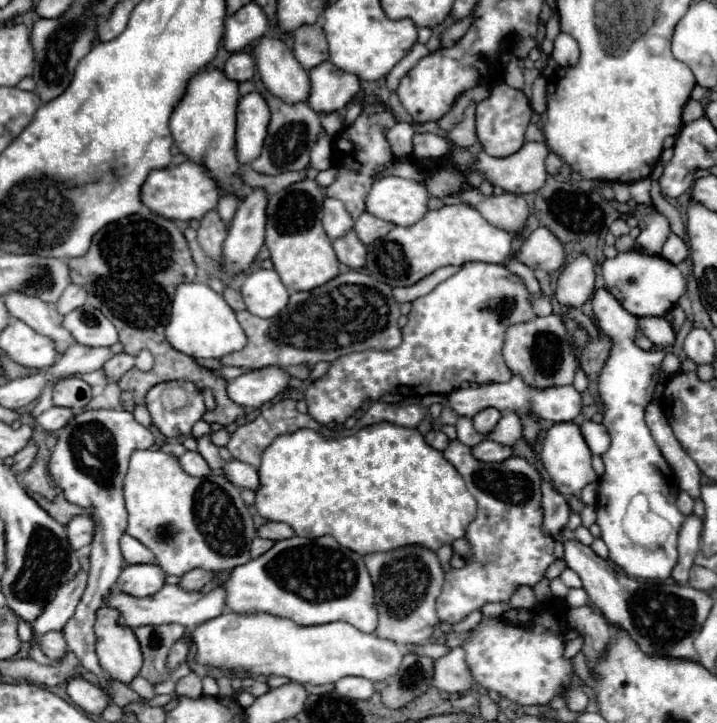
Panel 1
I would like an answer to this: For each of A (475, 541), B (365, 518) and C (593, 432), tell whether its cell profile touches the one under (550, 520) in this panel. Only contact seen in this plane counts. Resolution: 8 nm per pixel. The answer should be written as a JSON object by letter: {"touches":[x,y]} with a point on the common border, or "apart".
{"A":{"touches":[542,510]},"B":"apart","C":"apart"}

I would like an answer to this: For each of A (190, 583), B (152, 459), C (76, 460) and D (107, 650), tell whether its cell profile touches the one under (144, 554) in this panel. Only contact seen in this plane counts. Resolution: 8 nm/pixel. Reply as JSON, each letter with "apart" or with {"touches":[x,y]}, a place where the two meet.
{"A":"apart","B":{"touches":[144,545]},"C":{"touches":[120,548]},"D":"apart"}

